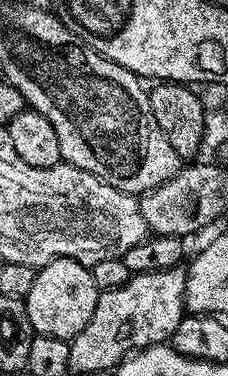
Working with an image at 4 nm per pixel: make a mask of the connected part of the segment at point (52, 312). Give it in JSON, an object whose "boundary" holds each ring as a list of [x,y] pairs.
{"boundary":[[[74,259],[51,260],[38,270],[35,285],[31,285],[31,293],[24,298],[34,332],[72,341],[83,329],[83,325],[91,321],[98,294],[99,288],[90,268]]]}

